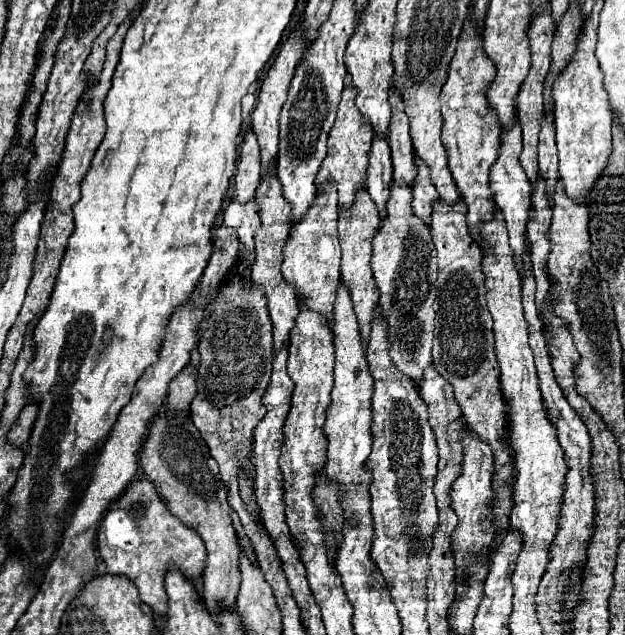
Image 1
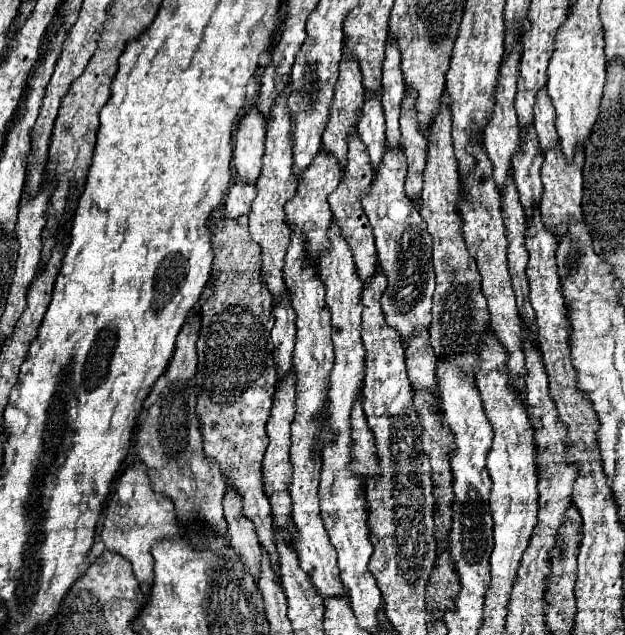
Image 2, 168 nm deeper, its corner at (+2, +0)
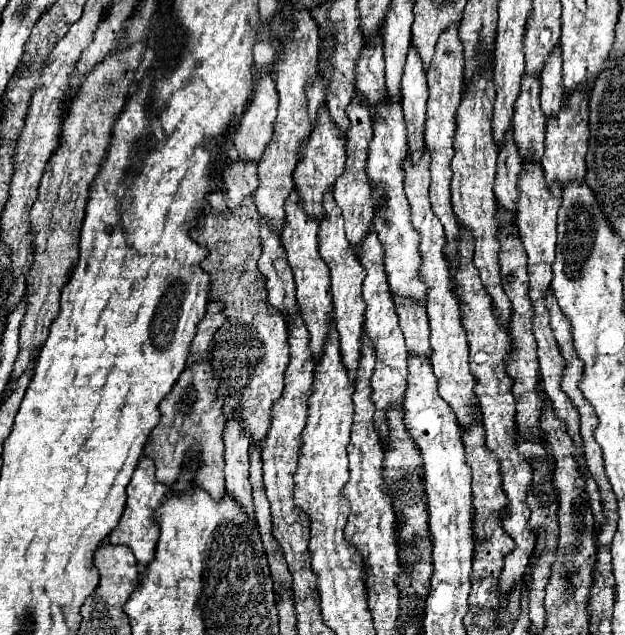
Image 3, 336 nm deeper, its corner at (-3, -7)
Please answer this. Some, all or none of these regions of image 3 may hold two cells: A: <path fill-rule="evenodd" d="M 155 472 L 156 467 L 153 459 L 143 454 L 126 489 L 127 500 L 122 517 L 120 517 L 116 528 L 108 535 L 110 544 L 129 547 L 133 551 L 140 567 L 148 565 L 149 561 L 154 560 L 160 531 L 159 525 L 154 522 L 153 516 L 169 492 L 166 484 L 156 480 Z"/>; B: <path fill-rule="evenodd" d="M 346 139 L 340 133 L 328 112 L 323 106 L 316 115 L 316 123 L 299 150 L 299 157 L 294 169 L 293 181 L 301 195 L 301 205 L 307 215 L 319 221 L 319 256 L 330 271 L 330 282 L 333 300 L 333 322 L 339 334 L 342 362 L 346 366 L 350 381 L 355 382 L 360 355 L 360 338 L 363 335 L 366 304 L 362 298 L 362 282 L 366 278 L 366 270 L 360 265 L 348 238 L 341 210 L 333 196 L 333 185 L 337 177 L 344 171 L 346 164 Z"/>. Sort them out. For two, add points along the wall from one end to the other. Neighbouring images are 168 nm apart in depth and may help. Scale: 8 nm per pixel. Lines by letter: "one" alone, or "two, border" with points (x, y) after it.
A: one
B: two, border (331, 189), (323, 195), (323, 214), (319, 222)

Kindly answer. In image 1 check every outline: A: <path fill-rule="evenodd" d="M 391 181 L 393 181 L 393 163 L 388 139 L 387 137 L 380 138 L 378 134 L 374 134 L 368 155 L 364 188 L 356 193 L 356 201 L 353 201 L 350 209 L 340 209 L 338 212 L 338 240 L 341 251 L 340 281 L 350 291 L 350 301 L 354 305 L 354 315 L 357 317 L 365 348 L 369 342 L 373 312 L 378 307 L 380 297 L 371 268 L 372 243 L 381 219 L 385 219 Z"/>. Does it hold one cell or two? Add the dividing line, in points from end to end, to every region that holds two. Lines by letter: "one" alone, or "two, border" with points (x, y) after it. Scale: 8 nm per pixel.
A: two, border (364, 188), (376, 206), (381, 218)

